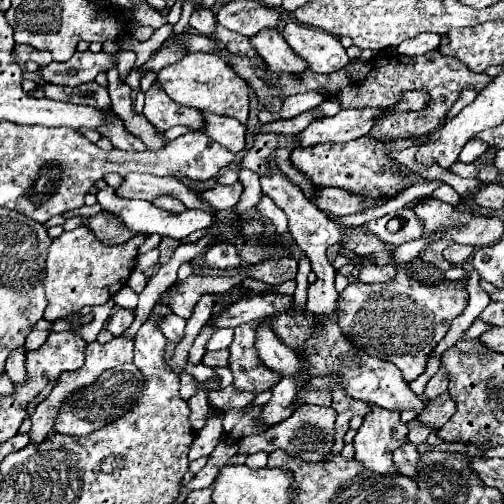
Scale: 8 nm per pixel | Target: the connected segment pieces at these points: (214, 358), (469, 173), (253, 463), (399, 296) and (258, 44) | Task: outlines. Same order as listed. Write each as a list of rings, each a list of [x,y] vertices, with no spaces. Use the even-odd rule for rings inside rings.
[[[228,349],[214,351],[214,353],[206,351],[206,355],[204,355],[202,363],[204,363],[204,365],[208,365],[208,367],[226,367],[226,365],[228,365]]]
[[[480,159],[474,161],[474,163],[470,163],[470,165],[454,163],[454,165],[450,167],[450,171],[456,173],[456,175],[460,175],[460,177],[476,177],[476,173],[478,173],[478,165],[480,165]]]
[[[263,451],[251,454],[246,458],[245,464],[252,469],[264,468],[267,466],[268,455],[268,453]]]
[[[396,265],[394,279],[386,283],[350,283],[340,293],[340,327],[356,349],[372,357],[394,363],[406,383],[412,383],[424,373],[428,355],[436,349],[448,333],[454,317],[462,315],[468,305],[468,291],[464,281],[424,283],[412,275],[410,269]]]
[[[262,31],[254,37],[250,37],[252,45],[256,47],[258,55],[262,57],[264,65],[268,71],[272,73],[292,73],[292,75],[300,75],[308,69],[308,63],[304,59],[300,59],[290,45],[284,41],[280,31]]]

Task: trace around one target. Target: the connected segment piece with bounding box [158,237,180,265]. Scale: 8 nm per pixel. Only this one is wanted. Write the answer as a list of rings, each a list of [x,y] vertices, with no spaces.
[[[164,237],[162,239],[162,243],[160,243],[160,263],[164,265],[164,263],[168,263],[170,261],[170,257],[172,257],[172,253],[176,251],[176,247],[180,245],[180,241],[176,241],[176,239],[170,239],[170,237]]]

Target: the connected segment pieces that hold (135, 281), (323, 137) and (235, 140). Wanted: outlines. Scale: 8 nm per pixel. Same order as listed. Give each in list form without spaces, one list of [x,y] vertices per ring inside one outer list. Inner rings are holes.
[[[134,269],[126,284],[132,288],[134,292],[140,294],[144,290],[147,282],[148,280],[145,275],[141,271]]]
[[[342,109],[338,115],[327,116],[316,123],[310,123],[300,133],[298,147],[310,147],[316,143],[346,143],[368,135],[376,117],[386,111],[378,109]]]
[[[204,113],[204,133],[208,133],[216,143],[224,145],[232,153],[238,153],[246,145],[246,125],[242,125],[238,119],[216,115],[216,113]]]

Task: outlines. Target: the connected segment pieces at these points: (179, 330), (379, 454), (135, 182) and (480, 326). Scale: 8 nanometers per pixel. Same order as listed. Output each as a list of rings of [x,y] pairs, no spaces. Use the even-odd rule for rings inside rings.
[[[168,313],[168,315],[160,315],[156,317],[156,327],[162,331],[162,335],[172,341],[172,343],[178,343],[182,337],[184,337],[184,327],[186,327],[186,319],[174,315],[174,313]]]
[[[370,405],[354,437],[356,459],[380,475],[396,473],[392,449],[406,443],[406,433],[408,427],[400,421],[398,411],[380,411],[380,407]]]
[[[132,173],[132,175],[126,175],[122,185],[116,187],[114,191],[116,195],[126,197],[126,199],[146,199],[146,201],[152,201],[154,197],[160,197],[160,195],[174,195],[188,209],[214,211],[208,203],[200,199],[200,193],[190,191],[176,177],[156,177],[156,175],[146,175],[146,173]]]
[[[476,319],[476,321],[474,321],[474,323],[464,331],[462,339],[476,339],[476,337],[480,337],[480,333],[482,333],[484,329],[490,329],[490,327],[488,327],[488,323],[484,323],[484,321]]]

